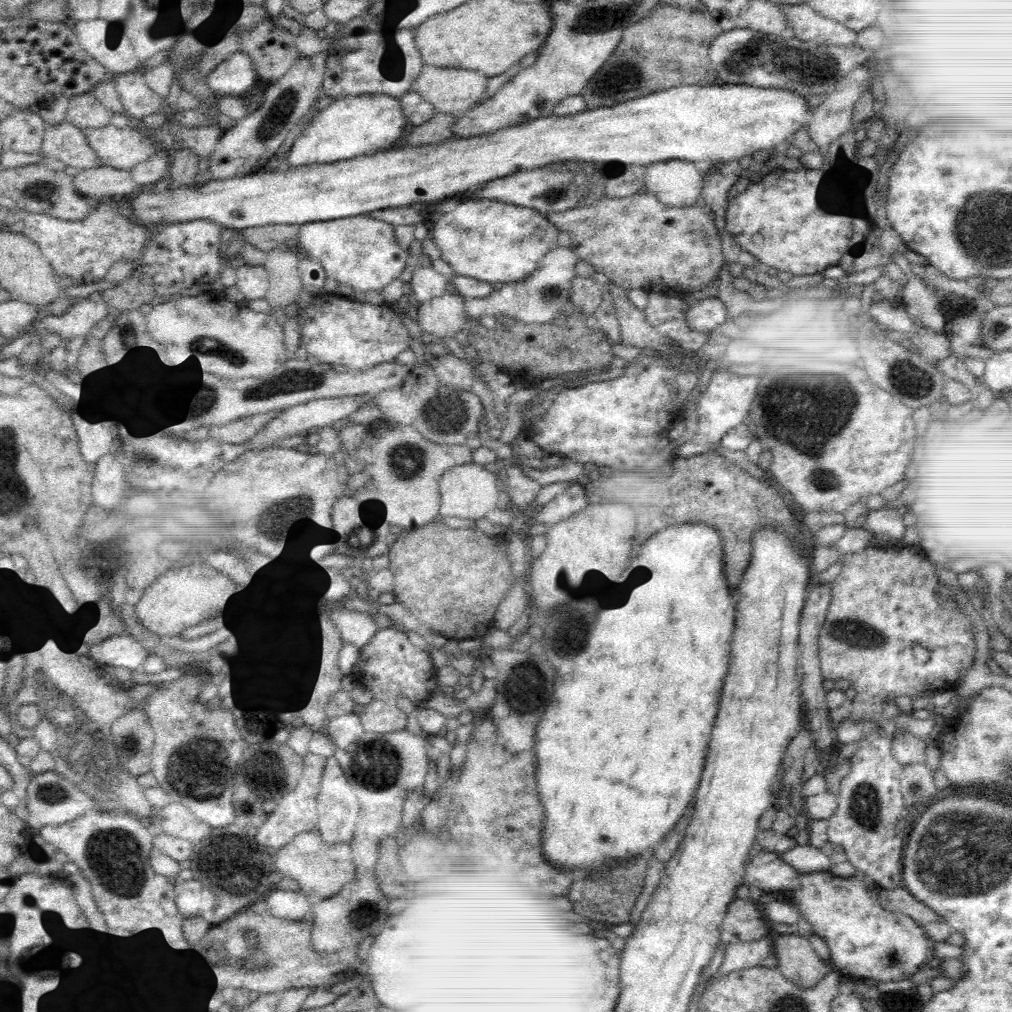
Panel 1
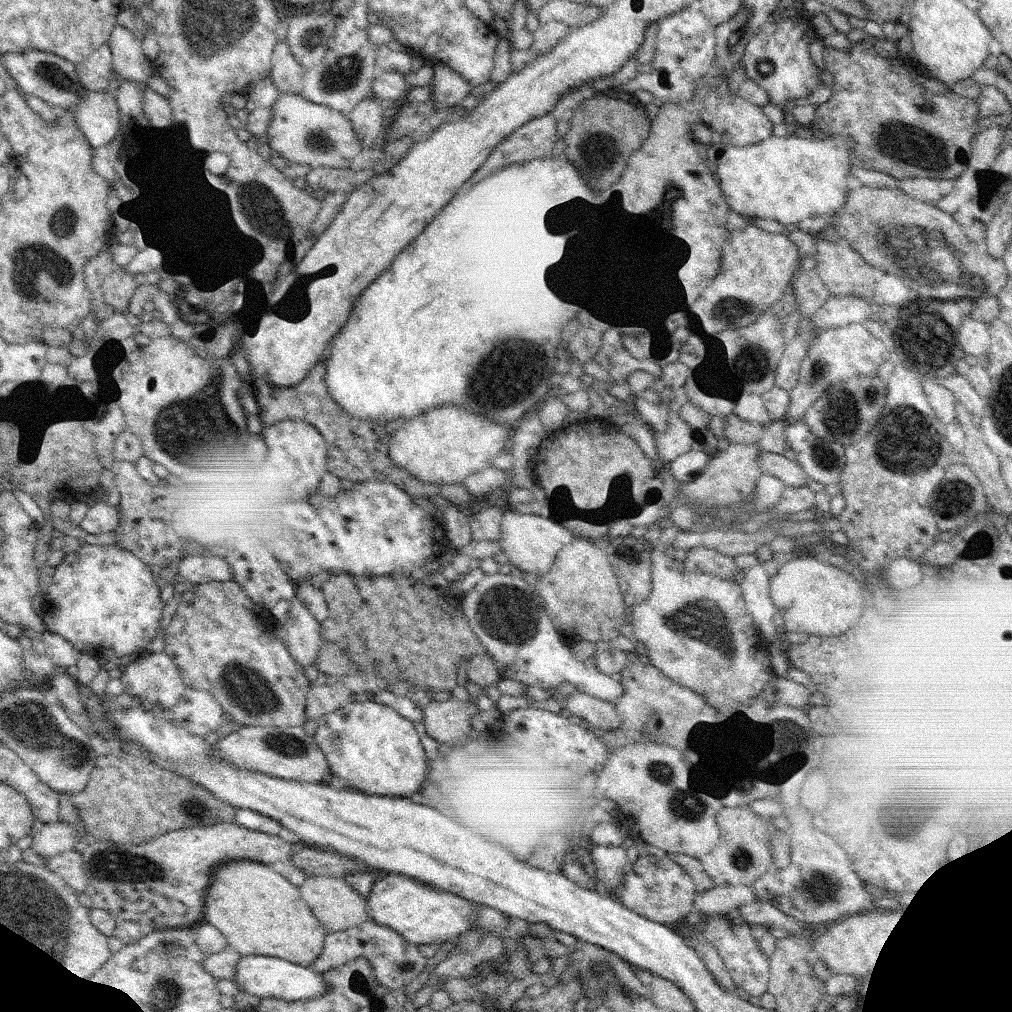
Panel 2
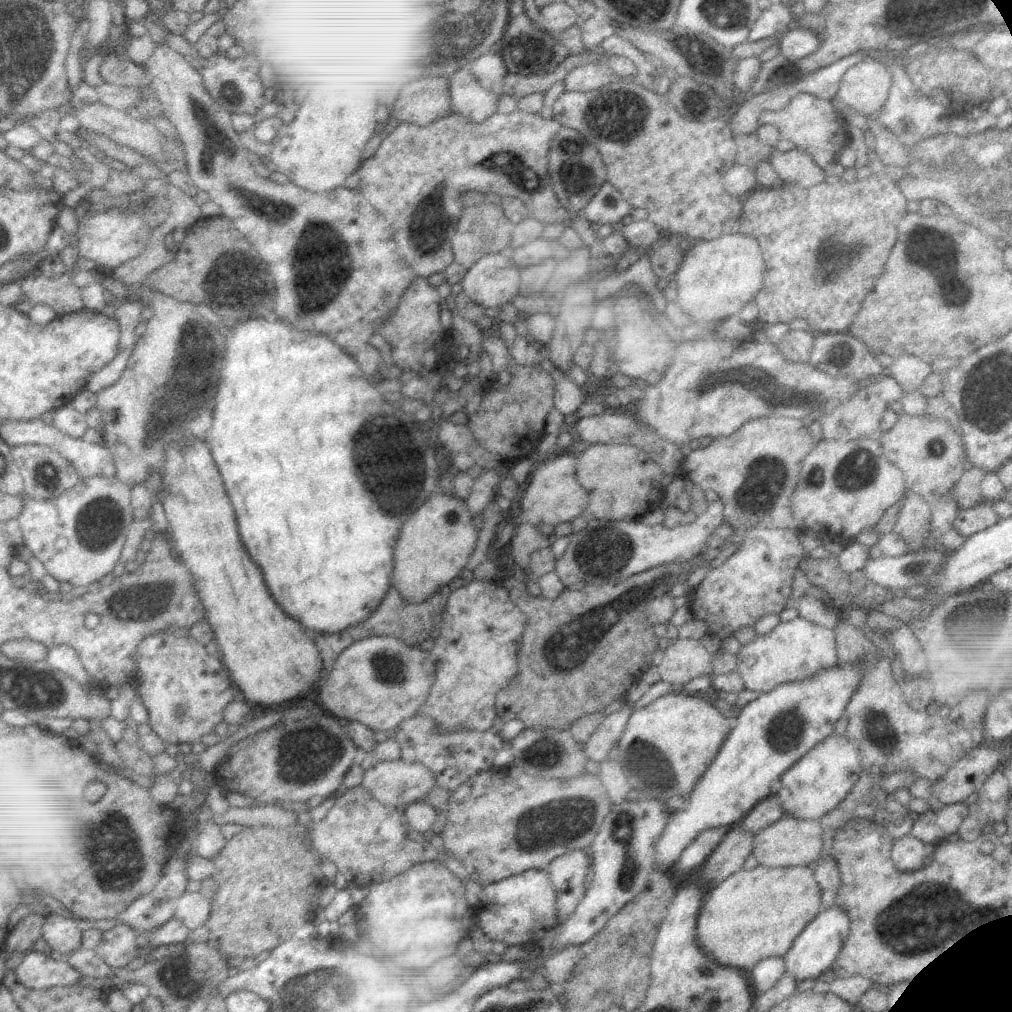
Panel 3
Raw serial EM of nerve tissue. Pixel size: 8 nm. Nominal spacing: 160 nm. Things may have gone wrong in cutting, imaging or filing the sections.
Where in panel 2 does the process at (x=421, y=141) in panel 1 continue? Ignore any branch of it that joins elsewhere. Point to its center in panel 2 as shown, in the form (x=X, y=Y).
(x=311, y=861)

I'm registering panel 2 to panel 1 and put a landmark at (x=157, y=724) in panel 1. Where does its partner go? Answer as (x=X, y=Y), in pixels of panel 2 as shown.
(x=917, y=501)

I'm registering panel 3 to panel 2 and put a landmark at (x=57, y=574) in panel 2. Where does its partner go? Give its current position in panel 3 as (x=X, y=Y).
(x=373, y=940)

